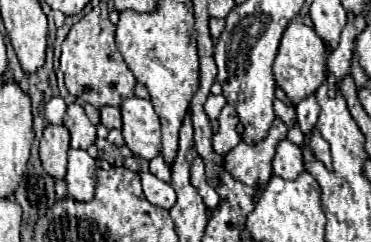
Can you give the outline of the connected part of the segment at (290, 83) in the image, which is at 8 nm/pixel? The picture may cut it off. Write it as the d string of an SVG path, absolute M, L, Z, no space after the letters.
M292 20L290 26L286 28L276 60L274 60L274 78L276 84L284 90L284 94L288 96L288 100L292 104L298 104L300 100L304 100L306 96L314 94L318 90L318 86L326 80L324 74L324 42L318 38L318 34L308 28L306 24L302 24L302 20Z

